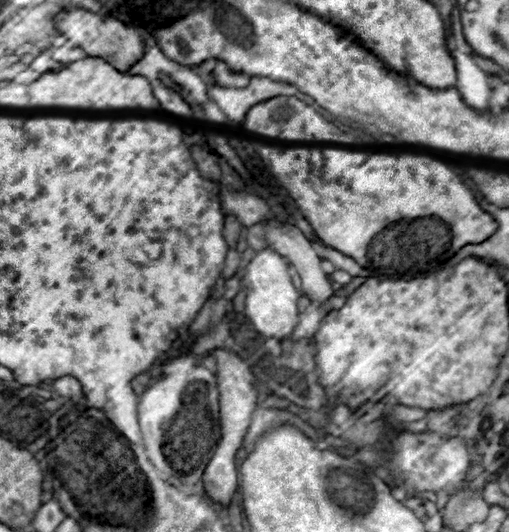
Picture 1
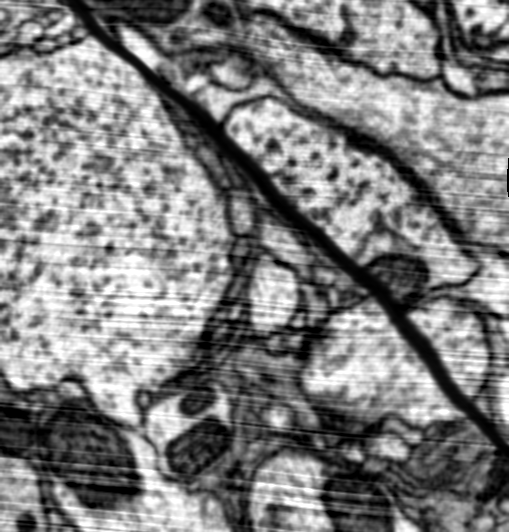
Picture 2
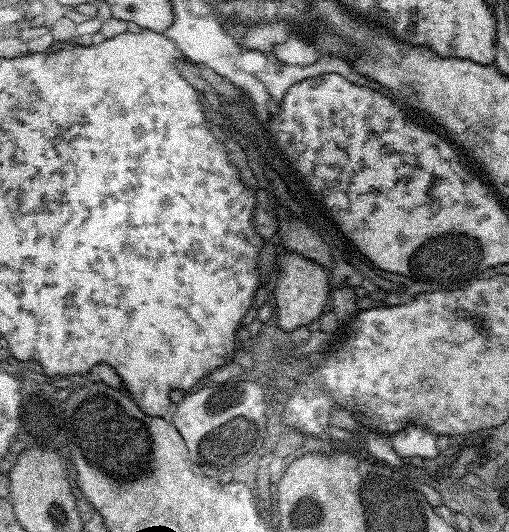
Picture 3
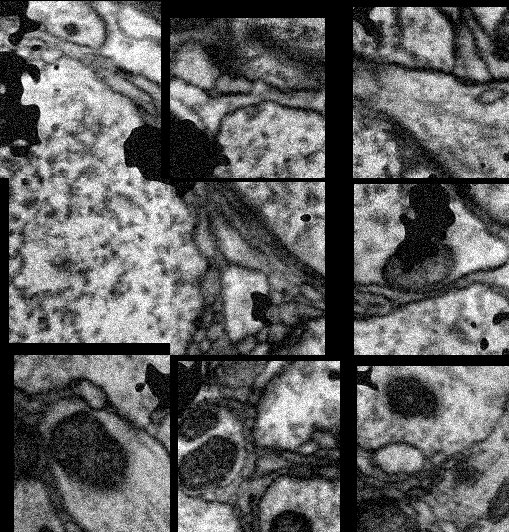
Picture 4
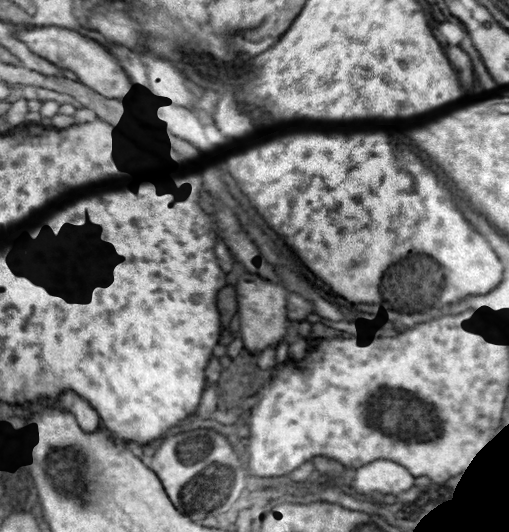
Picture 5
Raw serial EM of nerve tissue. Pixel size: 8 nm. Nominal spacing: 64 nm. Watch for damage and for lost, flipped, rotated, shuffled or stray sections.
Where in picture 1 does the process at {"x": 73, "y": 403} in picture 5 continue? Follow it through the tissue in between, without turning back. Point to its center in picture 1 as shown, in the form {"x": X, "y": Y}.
{"x": 67, "y": 387}

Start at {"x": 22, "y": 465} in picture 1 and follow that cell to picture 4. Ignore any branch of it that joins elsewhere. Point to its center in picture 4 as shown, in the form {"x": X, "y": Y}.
{"x": 33, "y": 531}

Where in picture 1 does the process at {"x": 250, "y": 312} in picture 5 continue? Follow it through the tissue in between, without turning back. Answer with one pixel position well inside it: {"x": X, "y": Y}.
{"x": 272, "y": 303}

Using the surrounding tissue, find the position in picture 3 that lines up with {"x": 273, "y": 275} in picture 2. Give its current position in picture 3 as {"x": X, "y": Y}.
{"x": 304, "y": 275}

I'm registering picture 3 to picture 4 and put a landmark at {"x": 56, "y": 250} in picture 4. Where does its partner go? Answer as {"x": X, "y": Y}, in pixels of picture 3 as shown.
{"x": 87, "y": 241}

